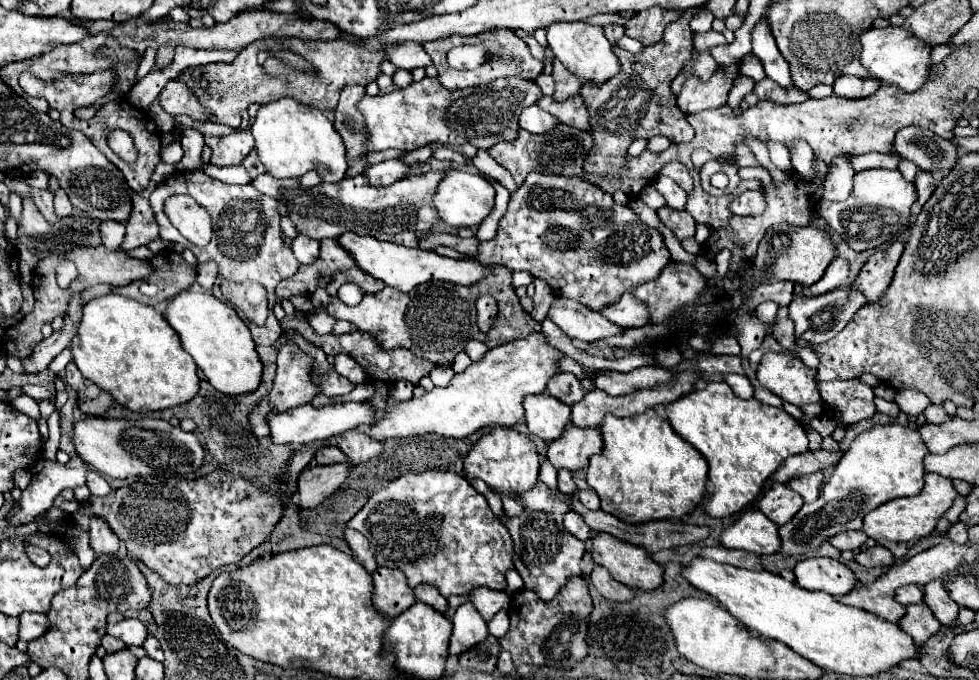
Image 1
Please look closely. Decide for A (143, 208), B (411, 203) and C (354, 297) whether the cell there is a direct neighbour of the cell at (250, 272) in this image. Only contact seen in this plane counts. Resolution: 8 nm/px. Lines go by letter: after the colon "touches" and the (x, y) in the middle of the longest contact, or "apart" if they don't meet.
A: touches (153, 211)
B: touches (264, 194)
C: apart

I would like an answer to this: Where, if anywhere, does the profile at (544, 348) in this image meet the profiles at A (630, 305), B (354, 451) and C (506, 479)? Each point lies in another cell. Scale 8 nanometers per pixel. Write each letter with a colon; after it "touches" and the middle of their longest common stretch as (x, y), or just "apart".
A: apart
B: touches (372, 437)
C: touches (501, 426)

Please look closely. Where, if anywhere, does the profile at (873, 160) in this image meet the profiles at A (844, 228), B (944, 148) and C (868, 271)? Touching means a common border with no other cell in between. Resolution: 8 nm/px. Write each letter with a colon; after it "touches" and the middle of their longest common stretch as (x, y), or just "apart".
A: touches (877, 168)
B: touches (897, 154)
C: apart

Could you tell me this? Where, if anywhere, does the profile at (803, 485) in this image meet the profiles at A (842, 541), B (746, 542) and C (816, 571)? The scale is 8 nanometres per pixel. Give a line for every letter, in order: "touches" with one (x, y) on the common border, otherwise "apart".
A: apart
B: apart
C: apart

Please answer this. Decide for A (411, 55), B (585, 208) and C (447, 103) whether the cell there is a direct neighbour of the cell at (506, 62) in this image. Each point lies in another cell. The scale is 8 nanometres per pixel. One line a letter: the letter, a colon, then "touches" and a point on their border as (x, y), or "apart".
A: touches (427, 54)
B: apart
C: touches (483, 84)

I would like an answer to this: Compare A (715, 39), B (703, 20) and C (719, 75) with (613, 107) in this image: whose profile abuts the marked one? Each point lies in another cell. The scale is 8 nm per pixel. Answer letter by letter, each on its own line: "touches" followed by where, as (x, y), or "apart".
A: touches (692, 42)
B: touches (691, 19)
C: touches (679, 107)

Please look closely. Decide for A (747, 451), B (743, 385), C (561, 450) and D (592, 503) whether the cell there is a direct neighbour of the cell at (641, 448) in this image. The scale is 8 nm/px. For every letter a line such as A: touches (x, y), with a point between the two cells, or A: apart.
A: touches (692, 447)
B: apart
C: touches (599, 451)
D: touches (598, 496)

